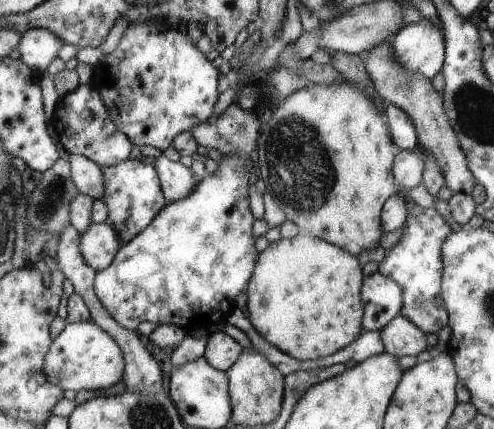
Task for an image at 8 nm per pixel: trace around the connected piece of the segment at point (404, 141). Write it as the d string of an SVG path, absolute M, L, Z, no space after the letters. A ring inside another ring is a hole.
M387 105L385 109L392 142L396 142L401 151L410 151L419 147L419 138L412 119L400 110L400 107Z

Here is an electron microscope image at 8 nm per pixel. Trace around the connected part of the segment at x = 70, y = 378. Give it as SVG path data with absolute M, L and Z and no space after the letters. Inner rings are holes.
M67 322L64 330L51 342L46 356L47 378L60 390L74 392L92 392L106 390L122 381L126 359L123 349L113 336L109 335L99 324L88 322Z

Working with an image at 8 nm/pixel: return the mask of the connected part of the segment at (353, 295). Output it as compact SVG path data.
M301 233L290 239L281 238L270 243L256 258L254 274L246 290L248 320L264 340L292 358L310 360L330 356L363 334L364 306L360 297L363 278L358 259L339 246Z

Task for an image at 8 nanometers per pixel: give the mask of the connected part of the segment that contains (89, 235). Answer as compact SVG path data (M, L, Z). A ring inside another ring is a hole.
M106 222L92 223L86 232L80 234L80 254L84 262L94 270L112 265L120 248L119 234L116 234L114 226Z

